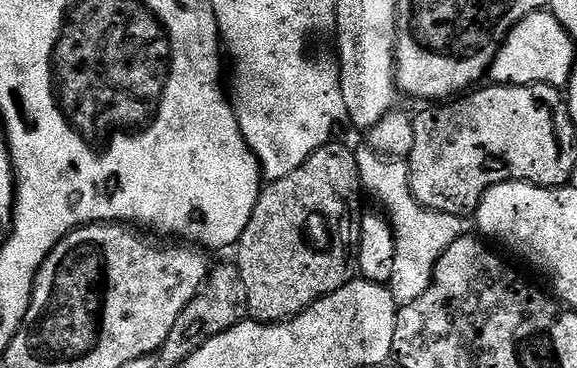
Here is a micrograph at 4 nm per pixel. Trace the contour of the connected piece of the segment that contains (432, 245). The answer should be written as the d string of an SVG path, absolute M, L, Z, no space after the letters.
M370 147L356 148L355 158L364 190L368 194L371 192L384 205L382 208L395 232L397 259L393 259L393 275L389 288L396 306L408 305L413 303L413 299L421 299L421 295L429 291L435 264L441 259L449 243L464 236L464 218L438 213L419 205L411 190L411 170L406 160L388 159Z

